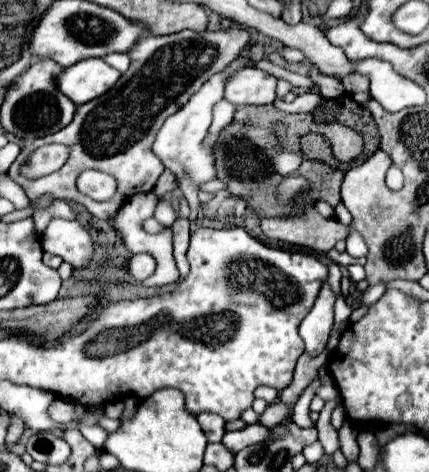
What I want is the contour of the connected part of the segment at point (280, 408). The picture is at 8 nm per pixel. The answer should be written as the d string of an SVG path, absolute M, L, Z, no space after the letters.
M273 402L273 404L269 404L269 406L265 408L265 412L259 416L259 424L271 428L271 426L279 424L281 420L287 420L287 416L289 416L289 408L287 408L285 404L281 404L281 402Z

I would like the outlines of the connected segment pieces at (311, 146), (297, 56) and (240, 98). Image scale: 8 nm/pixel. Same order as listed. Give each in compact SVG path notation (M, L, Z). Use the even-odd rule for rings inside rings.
M309 133L301 139L301 151L306 148L306 158L313 160L322 161L326 164L329 164L332 168L340 170L342 172L347 172L357 166L353 164L353 161L350 163L340 163L332 155L330 144L322 136ZM312 153L313 157L312 157Z
M281 46L277 52L279 52L279 56L281 56L285 62L301 62L301 60L305 60L303 52L301 52L301 50L297 50L297 48Z
M246 67L237 72L225 88L225 98L229 102L247 104L271 104L276 98L277 78L256 68Z

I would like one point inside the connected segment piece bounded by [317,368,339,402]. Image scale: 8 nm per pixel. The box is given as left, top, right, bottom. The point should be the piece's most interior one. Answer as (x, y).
(328, 392)

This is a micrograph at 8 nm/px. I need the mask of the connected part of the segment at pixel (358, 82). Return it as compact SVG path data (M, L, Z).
M347 76L343 82L343 88L347 94L357 94L357 92L365 92L369 82L363 76Z

